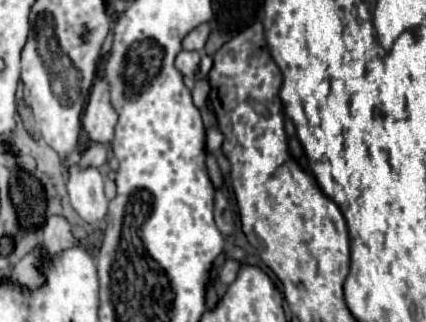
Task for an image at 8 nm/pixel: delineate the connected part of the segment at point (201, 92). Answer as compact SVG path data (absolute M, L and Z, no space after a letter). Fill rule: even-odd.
M200 78L192 90L192 96L194 96L194 102L198 108L204 108L206 106L206 98L210 94L210 84L206 78Z

